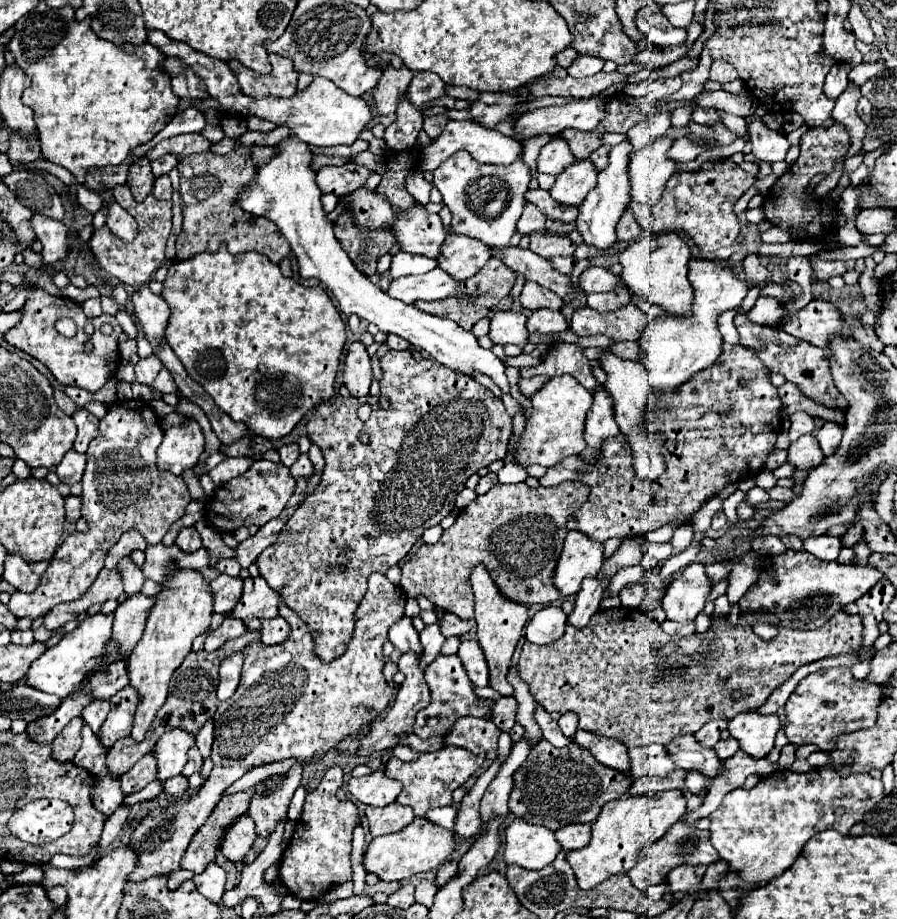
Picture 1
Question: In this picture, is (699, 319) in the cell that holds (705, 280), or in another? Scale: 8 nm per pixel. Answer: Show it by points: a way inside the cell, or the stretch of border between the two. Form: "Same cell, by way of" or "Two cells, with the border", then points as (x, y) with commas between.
Same cell, by way of (705, 300)

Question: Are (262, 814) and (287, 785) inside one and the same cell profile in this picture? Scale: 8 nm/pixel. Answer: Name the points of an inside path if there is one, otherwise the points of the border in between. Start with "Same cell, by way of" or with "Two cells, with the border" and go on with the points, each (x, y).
Same cell, by way of (259, 812), (261, 804)

